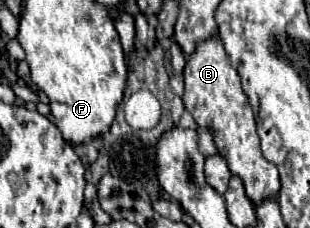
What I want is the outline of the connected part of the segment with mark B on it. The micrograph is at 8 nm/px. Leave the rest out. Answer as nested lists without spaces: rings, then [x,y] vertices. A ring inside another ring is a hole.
[[[217,37],[199,43],[197,51],[187,57],[185,65],[185,109],[195,117],[199,127],[205,127],[213,133],[217,153],[225,157],[229,171],[241,177],[245,185],[245,193],[253,207],[259,207],[265,199],[275,199],[279,193],[279,173],[273,163],[269,163],[259,145],[257,121],[253,109],[247,101],[247,95],[241,89],[241,79],[233,69],[221,41]]]

